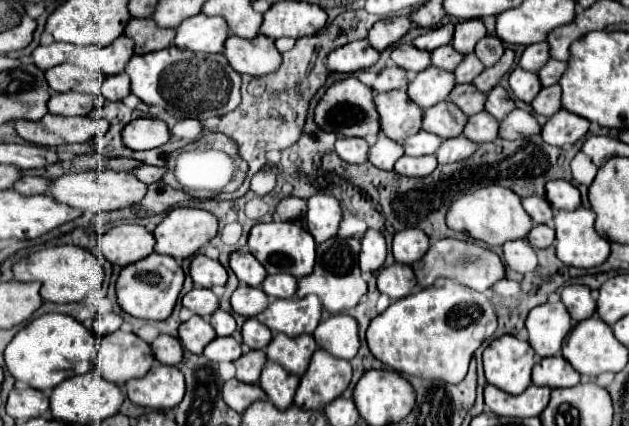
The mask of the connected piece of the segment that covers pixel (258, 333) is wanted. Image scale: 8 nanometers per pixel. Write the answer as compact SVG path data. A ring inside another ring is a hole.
M252 317L242 325L242 337L244 337L244 345L248 349L264 349L270 343L272 333L270 333L270 329L266 329L266 325L262 325L260 321L256 321Z

